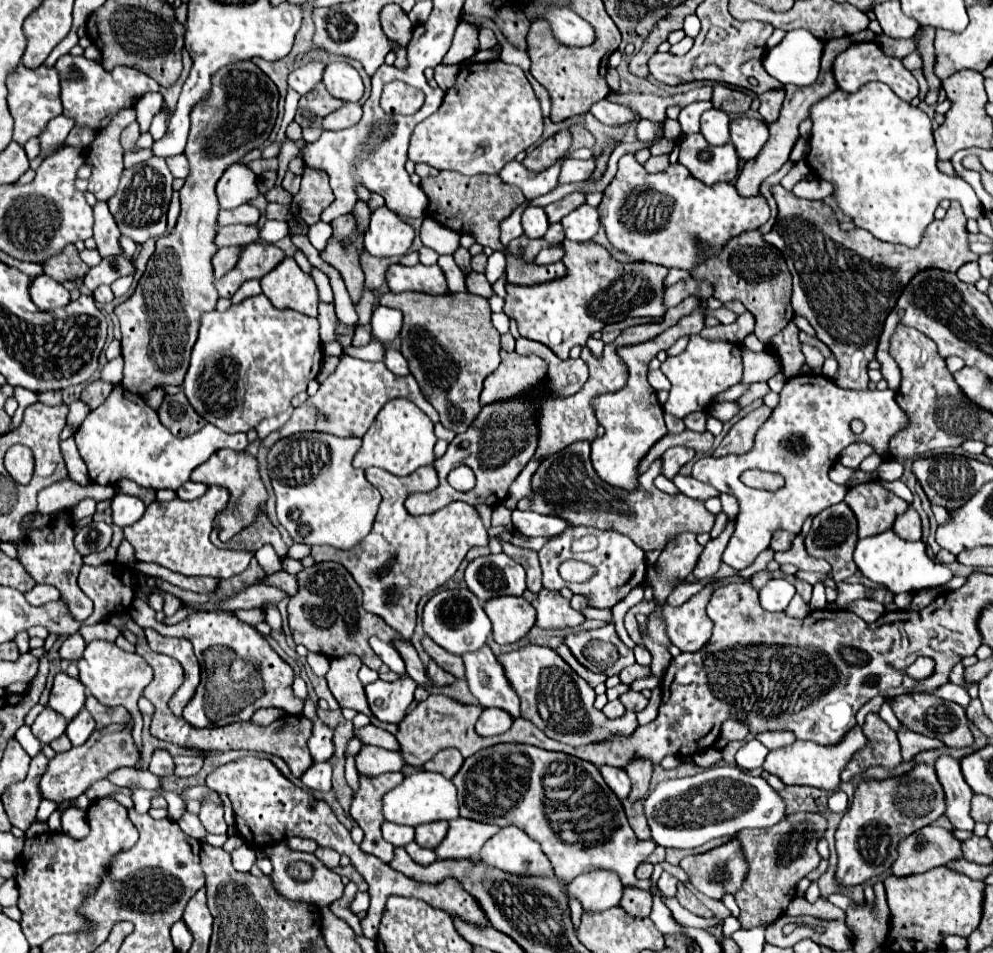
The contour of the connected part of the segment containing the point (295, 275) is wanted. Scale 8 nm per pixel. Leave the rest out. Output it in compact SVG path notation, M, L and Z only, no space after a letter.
M285 257L285 261L281 261L273 273L265 275L261 279L261 287L275 307L289 307L309 317L317 317L317 285L313 277L305 273L291 257Z

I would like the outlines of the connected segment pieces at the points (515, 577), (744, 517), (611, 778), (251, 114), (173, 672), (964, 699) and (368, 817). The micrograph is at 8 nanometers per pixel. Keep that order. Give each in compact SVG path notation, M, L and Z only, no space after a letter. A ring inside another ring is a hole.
M505 553L475 557L465 569L469 591L487 603L501 595L521 595L525 587L525 569Z
M803 373L787 379L781 389L779 407L773 409L771 417L761 425L755 437L755 447L745 455L727 455L715 459L713 455L703 455L693 465L693 477L715 487L721 493L729 493L739 501L739 515L735 531L723 553L723 563L741 571L749 567L755 557L769 547L771 535L777 529L789 533L799 533L807 517L819 515L823 509L843 501L847 487L829 479L829 469L837 461L839 453L855 443L865 441L877 449L881 457L887 457L889 439L907 425L905 413L897 407L895 391L849 391L837 387L831 379L815 373ZM859 419L865 423L865 431L855 435L849 423ZM759 467L765 471L781 473L785 485L777 491L757 491L741 483L741 473L745 469Z
M603 765L603 767L599 767L599 771L601 771L605 783L615 791L615 795L617 795L619 799L627 799L629 791L631 791L631 781L629 781L625 769L605 767L605 765Z
M239 61L233 65L225 65L213 75L211 97L201 105L195 105L195 109L191 111L191 131L185 147L185 155L189 159L189 177L185 179L185 185L179 191L181 193L179 221L169 235L157 239L157 249L149 259L147 271L143 273L135 293L125 303L115 307L115 315L121 323L121 335L123 335L121 351L125 359L125 375L121 383L131 393L147 395L153 387L183 383L183 377L189 367L191 349L197 339L201 313L213 311L219 299L217 289L213 285L213 265L211 265L211 257L217 251L213 237L217 233L217 213L221 209L221 205L217 205L215 183L219 181L221 173L225 173L229 165L237 163L251 149L263 147L277 119L277 101L279 101L279 91L275 83L253 61Z
M137 625L137 629L133 629L133 633L137 635L137 653L153 667L153 681L145 687L143 695L155 705L155 711L169 711L167 701L171 699L171 695L179 689L181 681L183 681L183 669L177 661L173 661L171 657L165 657L161 653L155 653L153 649L149 649L143 629Z
M947 683L945 687L939 687L937 691L927 692L929 694L937 695L941 699L947 699L947 701L953 701L953 703L959 703L961 707L969 707L971 703L971 697L967 693L965 687L959 687L959 685L953 685L953 683Z
M383 773L377 777L359 775L359 789L351 797L351 817L363 829L365 839L359 845L365 853L379 857L389 863L393 859L393 845L389 845L381 835L383 813L381 813L381 797L403 781L403 773Z

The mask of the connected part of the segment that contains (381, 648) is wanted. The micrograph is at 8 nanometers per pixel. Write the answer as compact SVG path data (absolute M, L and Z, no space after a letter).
M377 637L369 639L369 645L373 647L373 651L381 657L381 661L397 675L405 675L405 663L401 659L401 655L395 651L395 647L391 643L383 643Z

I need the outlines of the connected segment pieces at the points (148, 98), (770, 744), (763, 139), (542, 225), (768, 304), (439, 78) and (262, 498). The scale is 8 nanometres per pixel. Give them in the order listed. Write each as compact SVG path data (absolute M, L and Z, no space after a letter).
M145 93L145 97L141 97L137 101L137 121L139 121L143 133L149 129L149 123L153 119L153 115L161 107L163 107L163 95L161 93Z
M765 731L759 733L757 739L767 747L767 749L777 749L777 747L785 747L791 745L795 741L795 735L791 731Z
M737 117L731 121L731 143L743 161L757 157L769 139L767 125L759 119Z
M527 207L523 213L523 231L527 237L543 237L549 229L547 215L541 207Z
M759 231L741 233L739 237L733 237L725 251L711 261L705 261L703 265L695 267L691 271L691 277L705 279L713 285L713 297L727 303L727 301L741 301L749 313L755 315L755 335L757 339L767 347L769 353L777 355L777 349L771 345L771 339L793 319L791 309L791 273L787 269L787 263L779 249L765 243L761 239Z
M440 63L434 69L434 79L441 89L449 89L455 85L455 77L461 67L458 64L444 65Z
M232 449L216 451L205 463L201 463L197 469L193 469L191 479L201 481L205 485L213 485L213 483L223 485L231 493L229 507L225 509L225 513L221 513L215 519L215 525L221 527L221 541L229 541L235 533L239 533L243 527L247 527L255 519L257 509L261 509L263 503L267 501L267 491L265 491L265 487L263 487L263 483L259 479L257 461L249 453L237 453Z

